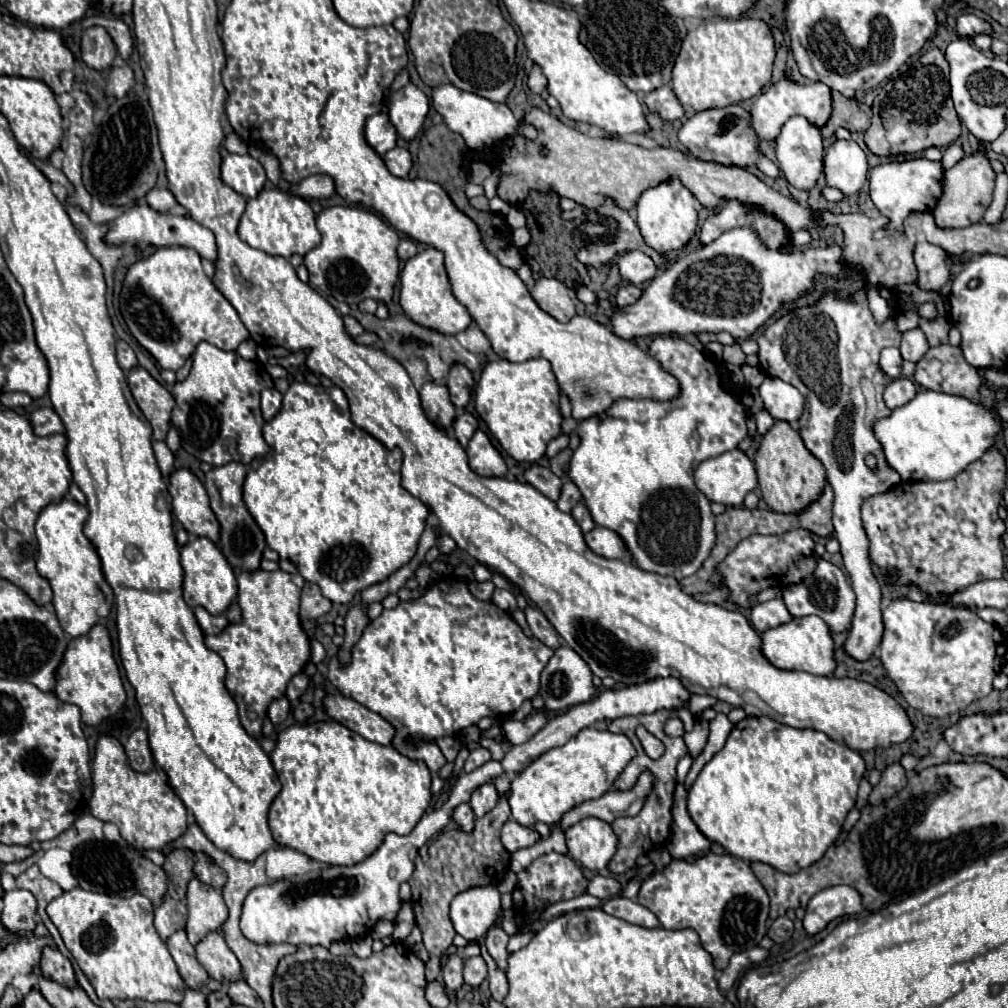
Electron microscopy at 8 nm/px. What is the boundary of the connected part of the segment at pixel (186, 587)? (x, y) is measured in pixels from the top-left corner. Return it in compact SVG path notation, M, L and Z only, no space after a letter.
M193 538L185 546L181 546L181 566L185 572L183 580L183 598L185 602L195 608L203 606L207 612L225 612L231 600L237 596L237 578L231 572L231 566L227 564L225 556L219 552L217 544L209 538Z

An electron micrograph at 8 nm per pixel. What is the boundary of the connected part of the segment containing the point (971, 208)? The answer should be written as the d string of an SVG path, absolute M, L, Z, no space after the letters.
M983 152L965 156L955 168L945 170L945 180L943 180L943 196L939 198L933 218L939 228L967 228L971 224L977 224L983 220L983 214L987 206L991 204L991 192L993 192L993 182L995 182L995 172L989 166L989 160L985 158Z

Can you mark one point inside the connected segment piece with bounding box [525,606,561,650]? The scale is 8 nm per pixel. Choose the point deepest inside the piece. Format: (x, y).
(541, 627)

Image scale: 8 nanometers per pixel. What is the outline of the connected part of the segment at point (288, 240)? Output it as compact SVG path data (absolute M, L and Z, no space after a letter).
M261 190L257 198L247 200L247 208L239 222L239 238L249 246L263 250L271 256L289 258L291 254L307 254L321 240L319 230L315 228L315 214L309 204L295 194L281 190Z

